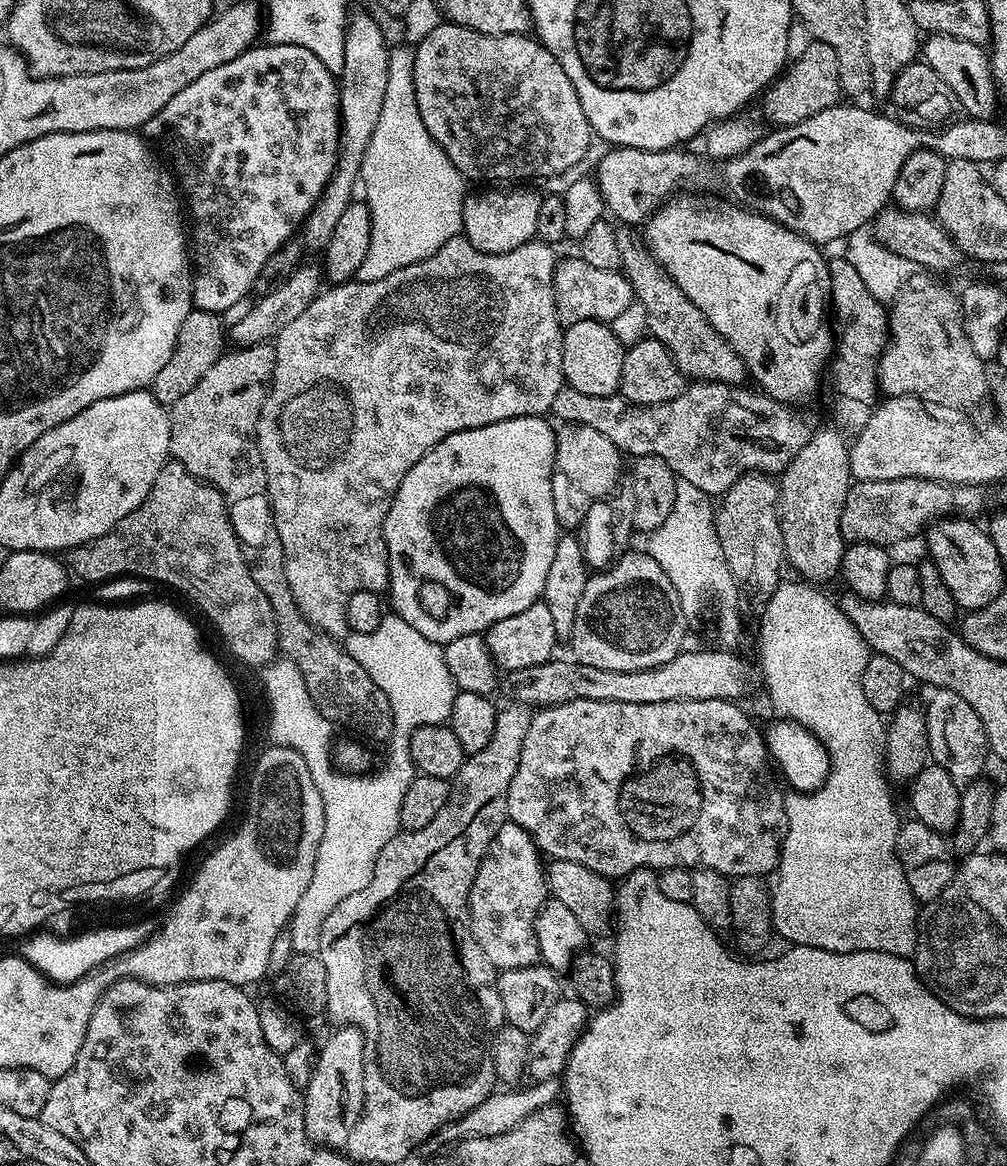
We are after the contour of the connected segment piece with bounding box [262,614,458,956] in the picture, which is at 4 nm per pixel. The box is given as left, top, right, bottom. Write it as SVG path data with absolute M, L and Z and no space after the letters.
M384 615L382 622L378 622L378 627L370 630L370 634L349 632L346 637L346 651L350 658L354 658L354 662L358 662L358 666L362 666L362 670L366 670L366 674L370 674L370 678L374 678L374 686L378 686L378 690L382 690L382 694L390 698L390 710L396 727L395 735L390 741L392 749L384 760L384 768L377 767L371 774L345 774L334 767L334 740L333 737L328 737L329 722L314 706L306 690L306 682L294 662L277 658L262 668L264 692L268 695L268 708L272 711L272 717L268 720L268 736L272 739L269 741L277 748L298 750L298 754L302 754L306 766L310 766L310 778L314 778L314 786L318 786L318 794L322 794L324 807L324 833L318 846L318 858L314 862L314 878L310 878L310 886L306 886L306 894L302 894L286 929L290 942L293 943L294 953L302 955L315 956L319 953L322 926L326 918L330 918L330 910L334 910L334 906L338 906L342 898L350 898L350 894L358 894L358 890L367 886L374 874L378 854L382 854L382 846L386 846L386 842L390 842L390 838L394 838L401 831L402 798L406 798L410 782L418 775L408 749L408 737L414 730L427 724L447 722L458 691L454 678L450 678L450 670L446 670L443 647L423 634L418 634L418 630L414 630L414 626L410 626L410 622L406 622L401 616Z

